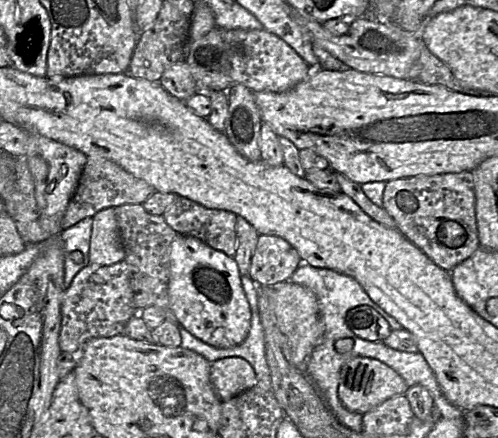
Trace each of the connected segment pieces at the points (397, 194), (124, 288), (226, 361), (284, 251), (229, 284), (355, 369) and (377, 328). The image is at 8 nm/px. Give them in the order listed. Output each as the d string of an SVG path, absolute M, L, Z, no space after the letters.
M472 171L389 181L384 188L382 202L382 208L394 219L397 230L437 266L448 272L480 248L475 206L475 179Z
M124 260L109 266L89 264L82 268L67 286L61 303L59 345L63 352L80 353L84 345L95 338L110 338L124 333L128 321L137 313L130 285L131 266Z
M226 357L212 362L210 378L222 400L250 390L259 382L252 365L241 357Z
M259 235L248 276L257 285L272 286L291 279L301 265L297 250L274 235Z
M177 235L172 241L169 258L169 303L182 327L216 348L241 344L250 329L251 309L234 258L184 235Z
M354 356L347 360L340 370L337 393L347 410L364 414L388 398L404 395L407 388L403 378L385 363L370 357Z
M365 305L350 309L346 314L346 322L355 336L371 342L383 341L392 331L378 312Z

